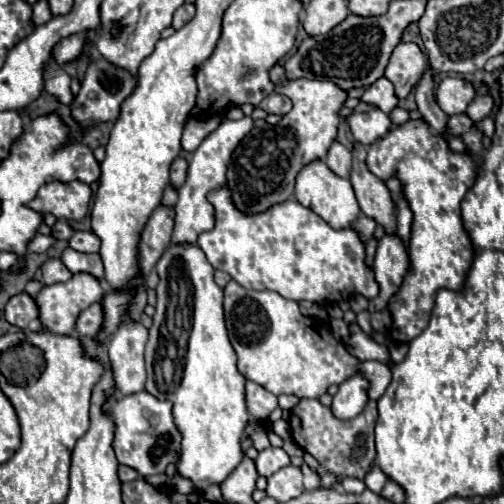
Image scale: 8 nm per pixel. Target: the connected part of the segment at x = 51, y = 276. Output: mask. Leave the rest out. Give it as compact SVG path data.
M48 259L48 261L42 265L42 283L44 283L44 285L68 281L70 277L72 277L72 273L64 267L64 263L62 263L60 259Z

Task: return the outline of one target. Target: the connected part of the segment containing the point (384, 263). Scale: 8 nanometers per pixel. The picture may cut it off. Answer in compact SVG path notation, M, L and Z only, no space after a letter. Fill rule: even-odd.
M388 233L378 241L374 255L374 275L380 285L380 295L372 301L376 307L386 307L388 299L398 291L404 275L408 271L408 253L402 239L388 237Z

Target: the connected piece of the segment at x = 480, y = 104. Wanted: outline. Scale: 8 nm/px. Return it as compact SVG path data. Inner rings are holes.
M476 95L474 97L474 101L468 105L468 109L466 109L466 115L472 119L472 121L482 121L484 117L488 117L490 115L490 111L492 111L492 107L494 107L494 99L490 97L490 95Z

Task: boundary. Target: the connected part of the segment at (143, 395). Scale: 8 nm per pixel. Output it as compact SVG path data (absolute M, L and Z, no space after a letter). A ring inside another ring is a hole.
M148 391L126 395L126 397L120 397L112 407L112 419L116 421L116 437L112 441L112 447L118 463L136 469L140 475L156 475L156 473L164 473L166 467L176 461L180 435L172 421L170 401L158 401ZM164 437L170 437L170 443L166 449L158 445L158 441Z

